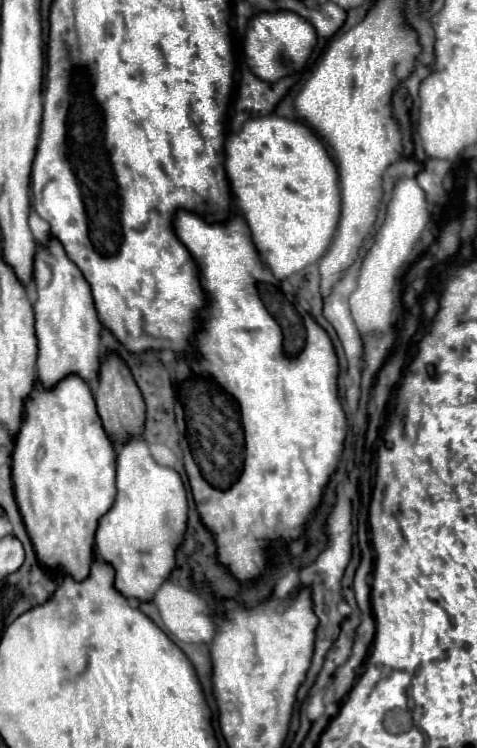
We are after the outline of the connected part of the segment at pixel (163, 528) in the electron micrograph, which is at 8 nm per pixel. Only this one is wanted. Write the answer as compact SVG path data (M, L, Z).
M131 438L117 450L117 498L111 510L101 518L95 532L95 554L115 568L115 588L125 598L151 602L159 586L175 570L175 552L187 530L187 498L179 474L173 468L159 466L149 454L143 438Z

